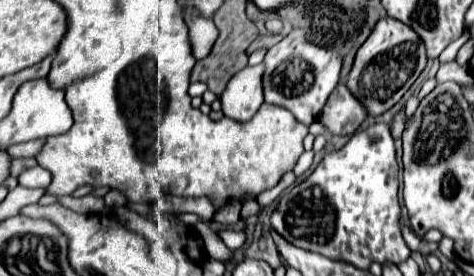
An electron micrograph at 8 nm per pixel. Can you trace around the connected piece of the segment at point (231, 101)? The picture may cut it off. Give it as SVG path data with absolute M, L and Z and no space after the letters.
M262 64L246 66L230 78L226 90L220 96L224 116L246 122L250 120L256 110L262 106Z

